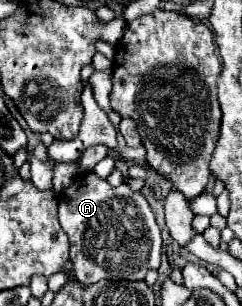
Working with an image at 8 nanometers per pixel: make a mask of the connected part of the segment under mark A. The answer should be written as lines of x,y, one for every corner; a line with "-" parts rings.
95,173
81,175
59,197
59,221
69,237
73,263
71,275
83,287
101,279
145,279
149,269
159,269
161,233
155,215
139,191
131,191
125,183
111,187

